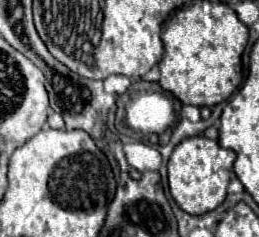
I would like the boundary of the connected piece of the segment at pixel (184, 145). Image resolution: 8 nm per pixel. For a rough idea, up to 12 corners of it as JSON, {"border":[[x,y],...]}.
{"border":[[207,136],[169,158],[169,190],[193,216],[227,196],[235,152]]}

